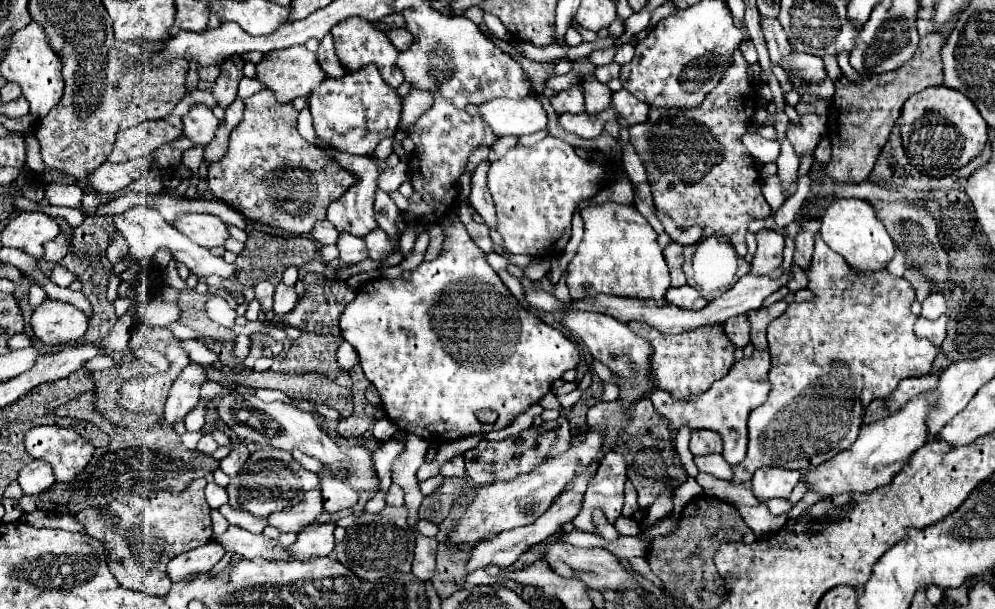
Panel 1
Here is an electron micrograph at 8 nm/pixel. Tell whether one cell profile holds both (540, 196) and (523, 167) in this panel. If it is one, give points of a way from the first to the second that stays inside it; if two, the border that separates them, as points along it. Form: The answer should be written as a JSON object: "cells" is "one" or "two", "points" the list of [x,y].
{"cells":"one","points":[[526,183]]}

